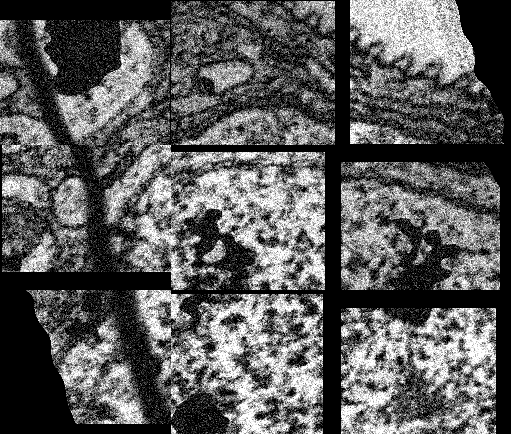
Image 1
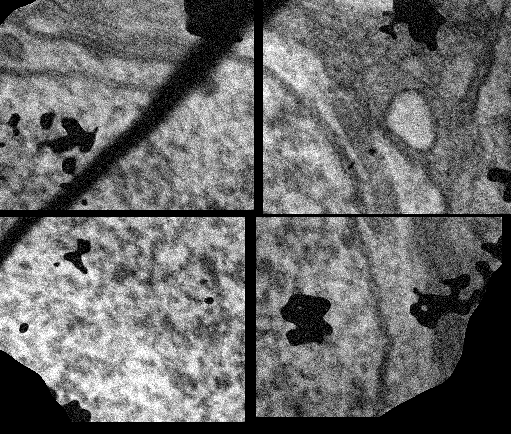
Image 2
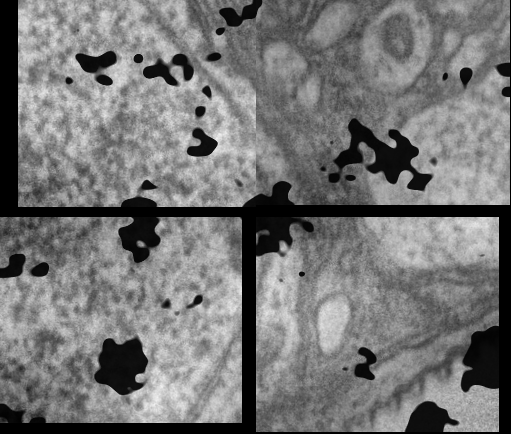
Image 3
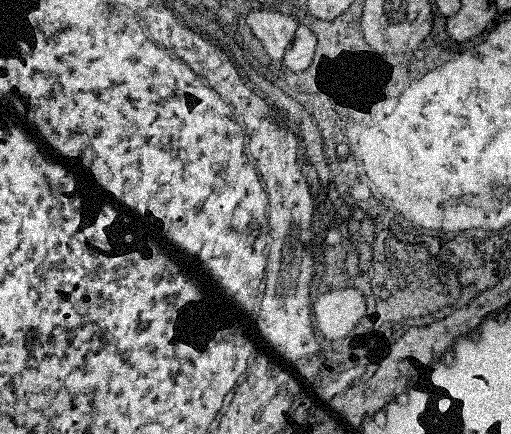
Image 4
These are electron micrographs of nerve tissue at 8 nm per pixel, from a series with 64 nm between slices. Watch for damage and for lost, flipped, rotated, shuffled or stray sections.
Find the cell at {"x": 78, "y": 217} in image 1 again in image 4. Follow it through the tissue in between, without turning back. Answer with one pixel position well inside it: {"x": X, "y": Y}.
{"x": 277, "y": 31}

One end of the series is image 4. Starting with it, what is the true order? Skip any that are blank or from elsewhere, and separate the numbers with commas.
4, 2, 3, 1

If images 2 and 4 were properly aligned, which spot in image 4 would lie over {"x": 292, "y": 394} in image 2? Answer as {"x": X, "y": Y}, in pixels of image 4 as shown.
{"x": 95, "y": 418}

